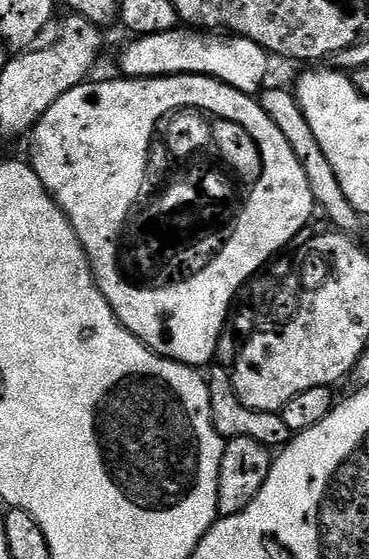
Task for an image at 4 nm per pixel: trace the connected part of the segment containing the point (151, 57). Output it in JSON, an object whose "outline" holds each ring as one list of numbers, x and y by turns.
{"outline":[[179,26,164,34,140,36,131,41,118,60,121,75,131,80,150,80,154,76,211,76,221,84,254,94,267,83,266,75,272,63,266,49,248,38,195,30,189,26]]}

